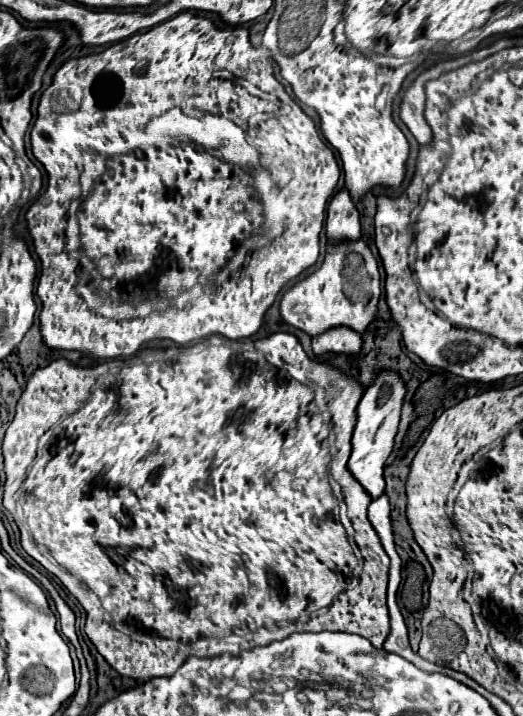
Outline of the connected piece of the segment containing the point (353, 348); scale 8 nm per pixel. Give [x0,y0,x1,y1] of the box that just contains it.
[312,327,362,355]

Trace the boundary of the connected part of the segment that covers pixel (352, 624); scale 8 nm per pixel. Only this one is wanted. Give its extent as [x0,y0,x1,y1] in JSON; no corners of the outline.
[2,333,390,681]

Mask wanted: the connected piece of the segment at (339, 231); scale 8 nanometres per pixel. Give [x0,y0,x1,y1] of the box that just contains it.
[326,189,360,241]

